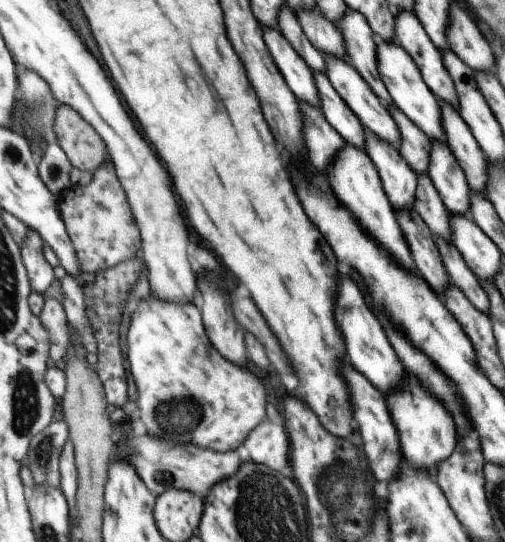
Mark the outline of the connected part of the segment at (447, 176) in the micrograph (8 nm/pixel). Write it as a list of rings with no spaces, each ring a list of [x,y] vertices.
[[[430,141],[426,174],[447,211],[467,214],[471,189],[446,142]]]

